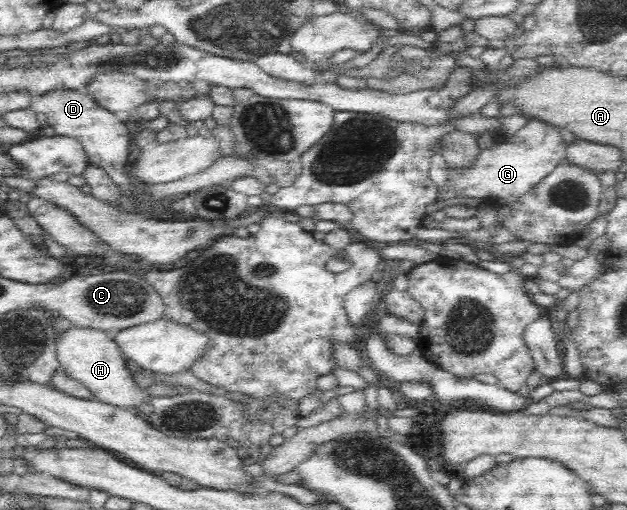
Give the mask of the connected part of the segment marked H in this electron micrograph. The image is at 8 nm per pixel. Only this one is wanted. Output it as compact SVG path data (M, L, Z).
M73 327L55 337L56 357L60 364L60 370L69 378L81 383L100 402L117 406L141 406L149 402L147 391L136 387L134 378L129 369L129 364L121 354L119 346L113 336L100 329Z

